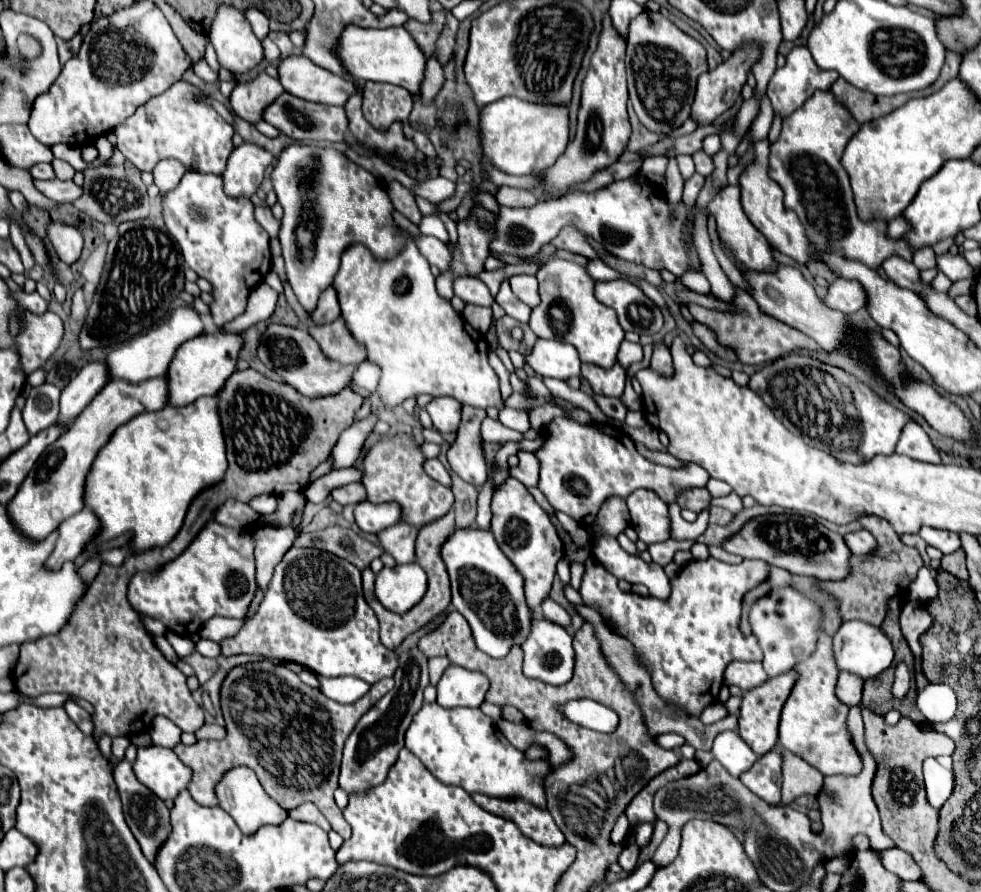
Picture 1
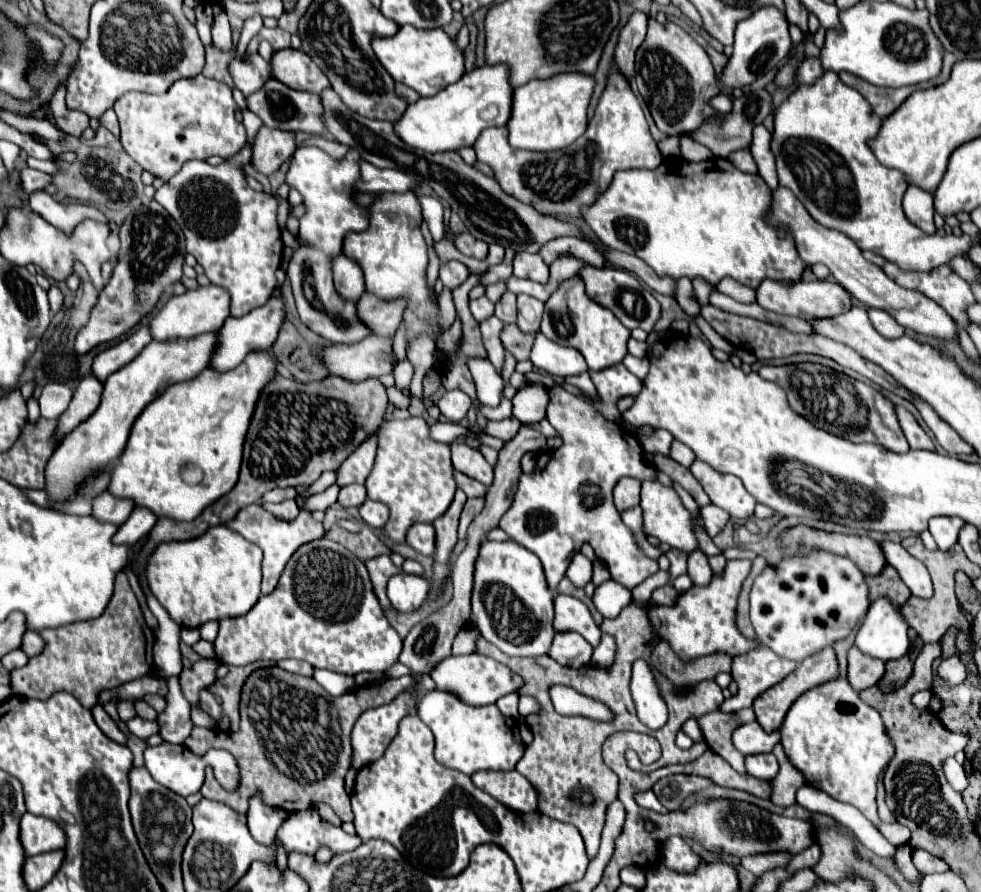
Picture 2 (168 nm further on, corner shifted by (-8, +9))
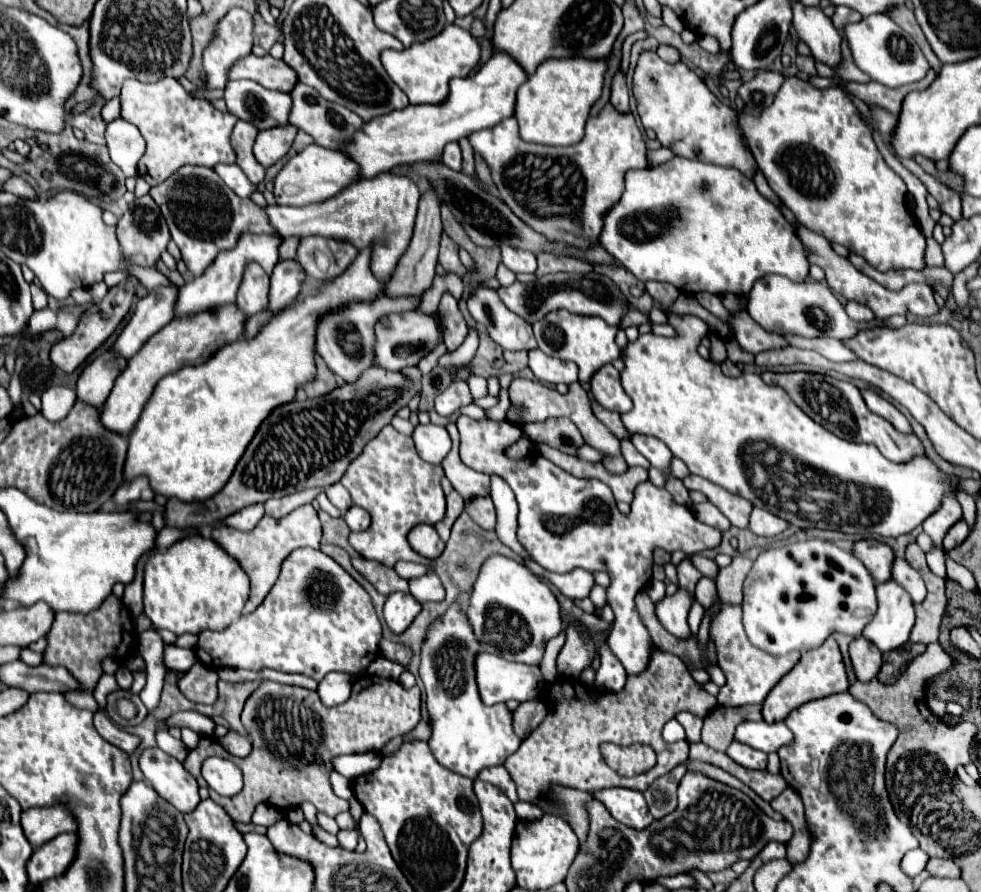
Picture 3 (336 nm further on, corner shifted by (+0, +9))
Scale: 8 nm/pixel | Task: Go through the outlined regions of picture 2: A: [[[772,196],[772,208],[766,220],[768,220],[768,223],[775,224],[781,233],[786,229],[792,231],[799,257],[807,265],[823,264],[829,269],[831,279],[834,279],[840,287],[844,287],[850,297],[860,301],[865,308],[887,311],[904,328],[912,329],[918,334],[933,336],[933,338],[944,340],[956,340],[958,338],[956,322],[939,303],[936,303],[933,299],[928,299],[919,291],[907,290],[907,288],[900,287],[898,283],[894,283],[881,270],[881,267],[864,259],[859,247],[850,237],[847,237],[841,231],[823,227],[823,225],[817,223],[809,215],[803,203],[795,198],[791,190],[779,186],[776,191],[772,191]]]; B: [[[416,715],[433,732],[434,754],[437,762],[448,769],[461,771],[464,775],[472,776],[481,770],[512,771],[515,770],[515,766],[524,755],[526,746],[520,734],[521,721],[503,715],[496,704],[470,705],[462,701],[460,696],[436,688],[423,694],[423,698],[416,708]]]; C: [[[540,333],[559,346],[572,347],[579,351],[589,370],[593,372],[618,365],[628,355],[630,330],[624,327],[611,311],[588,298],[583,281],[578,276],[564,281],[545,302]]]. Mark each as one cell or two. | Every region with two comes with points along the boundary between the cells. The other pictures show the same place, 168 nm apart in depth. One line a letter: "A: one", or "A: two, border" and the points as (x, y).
A: one
B: one
C: one

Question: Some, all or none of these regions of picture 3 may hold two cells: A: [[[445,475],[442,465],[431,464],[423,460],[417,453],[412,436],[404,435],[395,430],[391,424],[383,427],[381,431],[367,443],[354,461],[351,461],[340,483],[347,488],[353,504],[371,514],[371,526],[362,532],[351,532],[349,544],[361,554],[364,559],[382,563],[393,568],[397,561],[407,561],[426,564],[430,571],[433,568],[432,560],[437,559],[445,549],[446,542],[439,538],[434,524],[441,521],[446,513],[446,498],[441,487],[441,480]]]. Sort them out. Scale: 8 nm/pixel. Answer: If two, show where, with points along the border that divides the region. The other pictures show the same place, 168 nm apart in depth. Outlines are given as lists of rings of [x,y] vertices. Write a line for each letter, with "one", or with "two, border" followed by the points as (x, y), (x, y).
A: two, border (433, 525), (429, 523), (416, 524), (407, 534), (407, 542), (417, 552), (431, 560)

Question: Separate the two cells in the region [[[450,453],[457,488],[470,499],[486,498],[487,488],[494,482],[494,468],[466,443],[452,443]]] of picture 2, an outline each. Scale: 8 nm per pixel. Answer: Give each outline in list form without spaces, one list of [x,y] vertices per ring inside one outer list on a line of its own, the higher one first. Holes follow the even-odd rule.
[[[452,443],[450,453],[454,470],[457,470],[471,479],[489,486],[494,482],[494,468],[487,463],[480,451],[471,449],[466,443]]]
[[[454,470],[454,477],[457,488],[464,491],[464,495],[468,498],[486,498],[488,487],[483,486],[483,483],[479,483],[479,481],[471,479],[468,475],[457,470]]]

